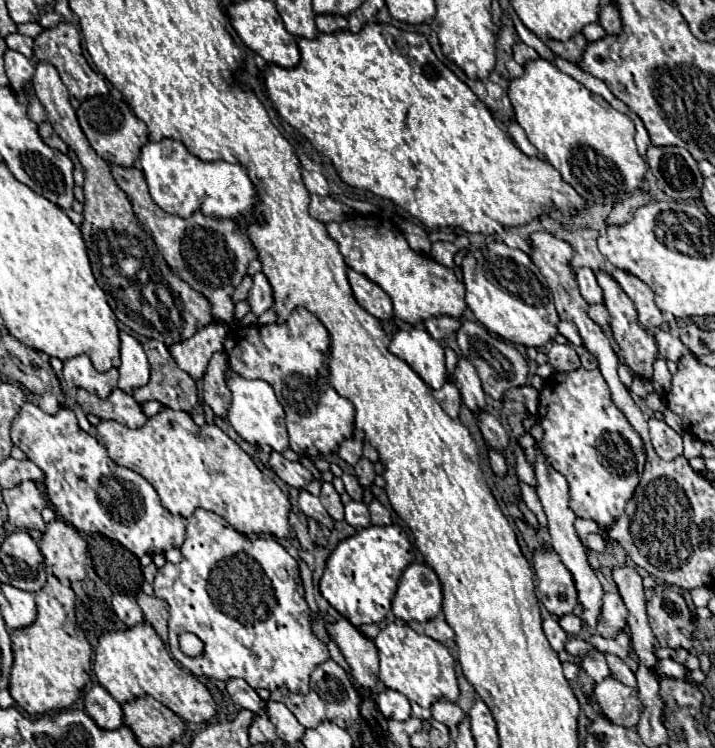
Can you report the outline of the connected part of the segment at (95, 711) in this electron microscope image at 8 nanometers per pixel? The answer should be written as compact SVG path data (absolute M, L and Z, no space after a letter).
M92 686L84 696L86 714L104 730L116 730L122 726L122 708L120 704L100 686Z

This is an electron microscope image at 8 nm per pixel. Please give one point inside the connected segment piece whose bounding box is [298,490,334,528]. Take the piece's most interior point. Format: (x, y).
(310, 505)

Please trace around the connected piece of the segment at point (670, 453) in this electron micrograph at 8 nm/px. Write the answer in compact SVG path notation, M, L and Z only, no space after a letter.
M656 418L648 420L648 426L654 450L662 460L674 460L682 454L682 436L676 430L672 430L666 422Z

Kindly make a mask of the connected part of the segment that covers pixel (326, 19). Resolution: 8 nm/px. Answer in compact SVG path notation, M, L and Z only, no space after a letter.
M324 14L324 16L316 16L316 26L320 32L326 32L326 34L332 34L338 30L338 24L336 24L336 18L330 16L330 14Z

